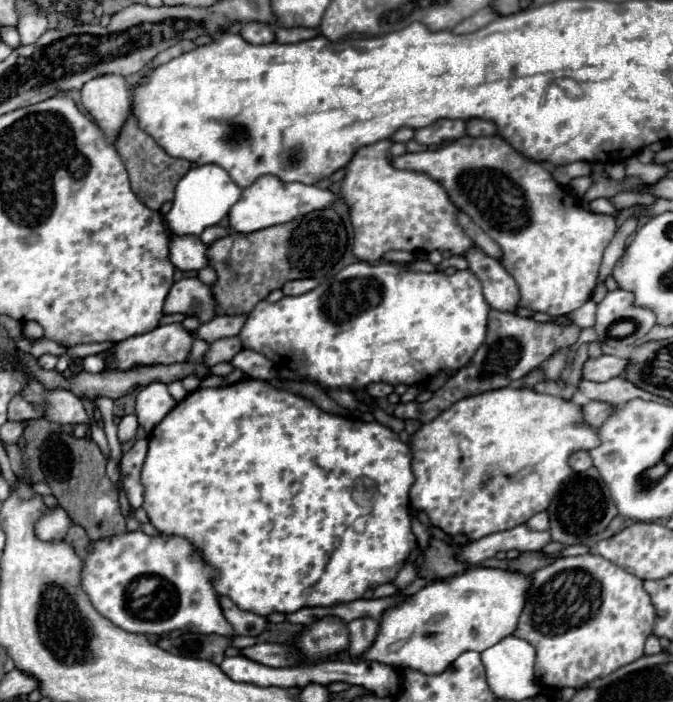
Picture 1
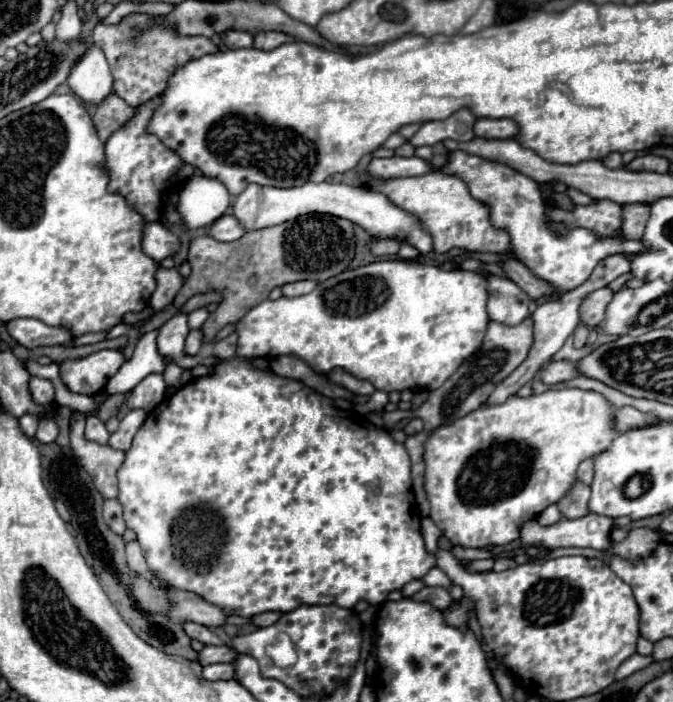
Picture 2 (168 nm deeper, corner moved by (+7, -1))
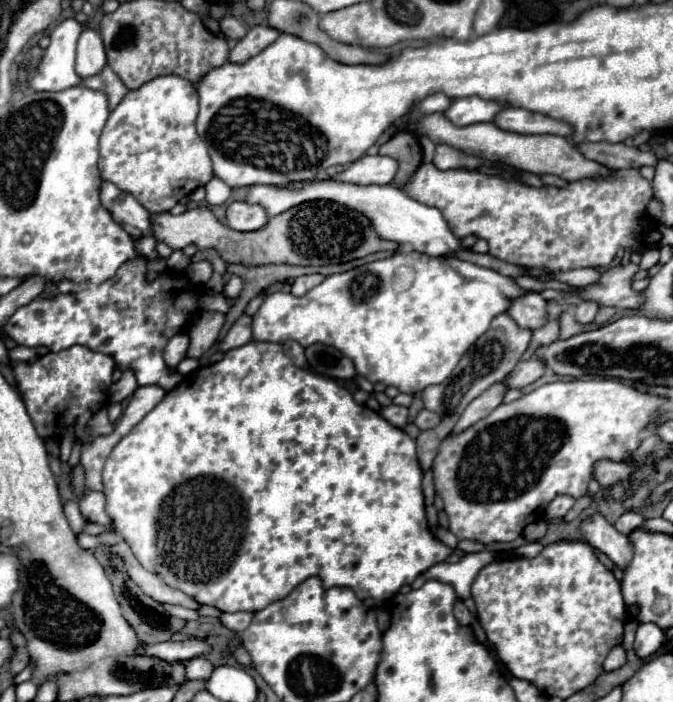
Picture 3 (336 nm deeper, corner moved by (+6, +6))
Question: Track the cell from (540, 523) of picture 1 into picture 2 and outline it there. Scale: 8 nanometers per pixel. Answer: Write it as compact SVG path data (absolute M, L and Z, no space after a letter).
M549 505L549 507L537 517L537 521L539 521L541 525L553 525L553 523L557 523L559 519L561 519L561 515L559 515L559 511L557 511L555 505Z

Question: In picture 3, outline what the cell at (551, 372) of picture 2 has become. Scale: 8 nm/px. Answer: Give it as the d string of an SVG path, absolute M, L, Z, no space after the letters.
M530 358L526 362L516 364L516 368L502 380L502 384L510 390L510 388L524 388L528 384L532 384L534 380L538 380L542 374L546 372L544 362L538 358Z

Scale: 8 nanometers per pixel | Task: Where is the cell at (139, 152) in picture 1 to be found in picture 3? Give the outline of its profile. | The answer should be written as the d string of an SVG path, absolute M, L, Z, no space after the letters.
M104 66L104 70L100 74L94 74L90 78L82 80L84 86L88 88L96 88L108 94L108 102L110 102L110 110L116 108L116 104L124 98L124 94L128 92L128 88L122 84L122 80L112 72L110 66Z

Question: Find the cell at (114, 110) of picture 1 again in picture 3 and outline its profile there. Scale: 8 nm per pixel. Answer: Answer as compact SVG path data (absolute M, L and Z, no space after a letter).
M84 28L78 36L78 50L76 50L76 72L82 78L94 76L104 68L106 54L100 40L100 34L92 28Z

